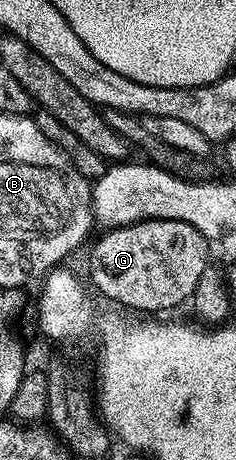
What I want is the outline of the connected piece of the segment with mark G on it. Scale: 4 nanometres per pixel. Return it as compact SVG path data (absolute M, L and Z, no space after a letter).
M145 219L142 223L130 223L124 227L113 227L102 232L103 236L91 247L91 283L107 299L120 303L120 308L135 313L163 313L170 307L186 304L197 289L197 280L209 266L206 235L193 225L172 219Z

